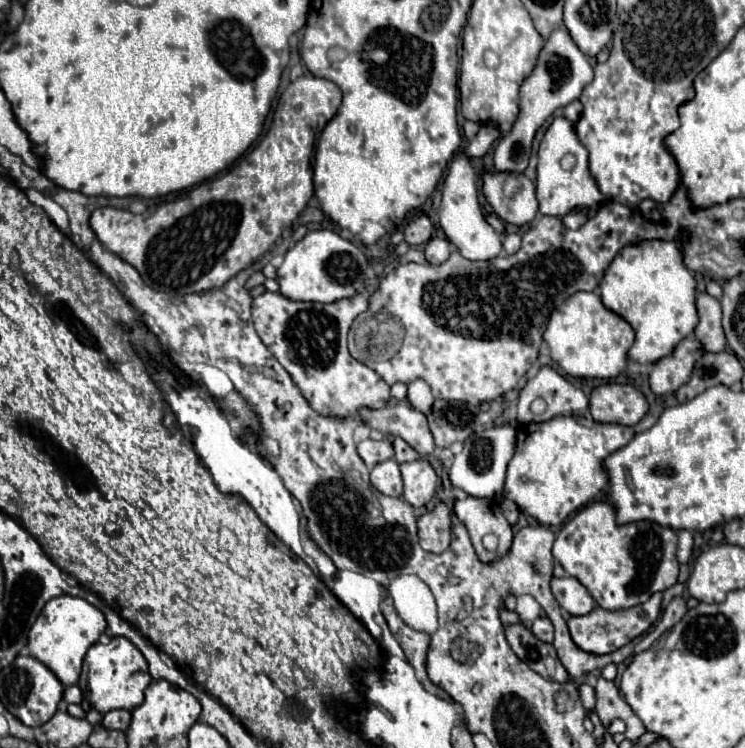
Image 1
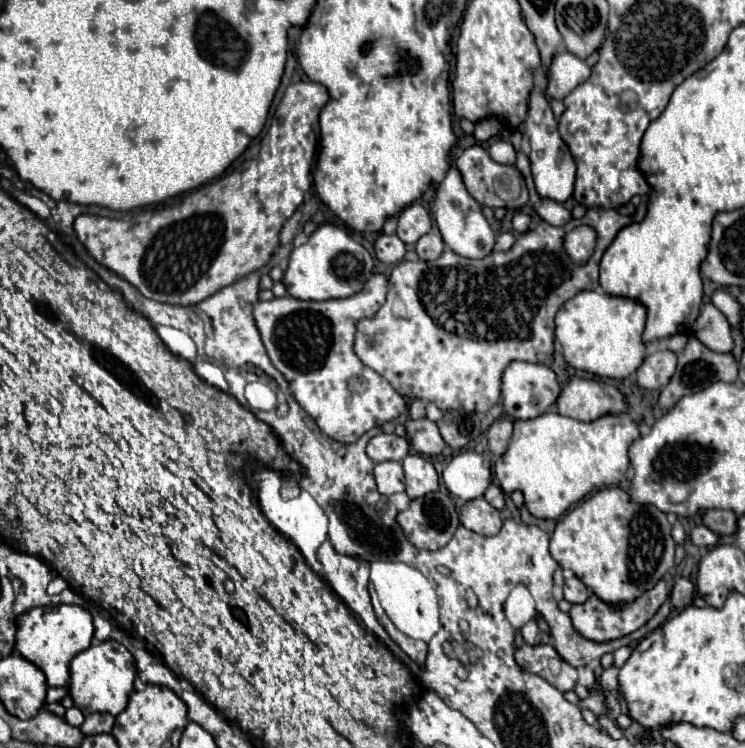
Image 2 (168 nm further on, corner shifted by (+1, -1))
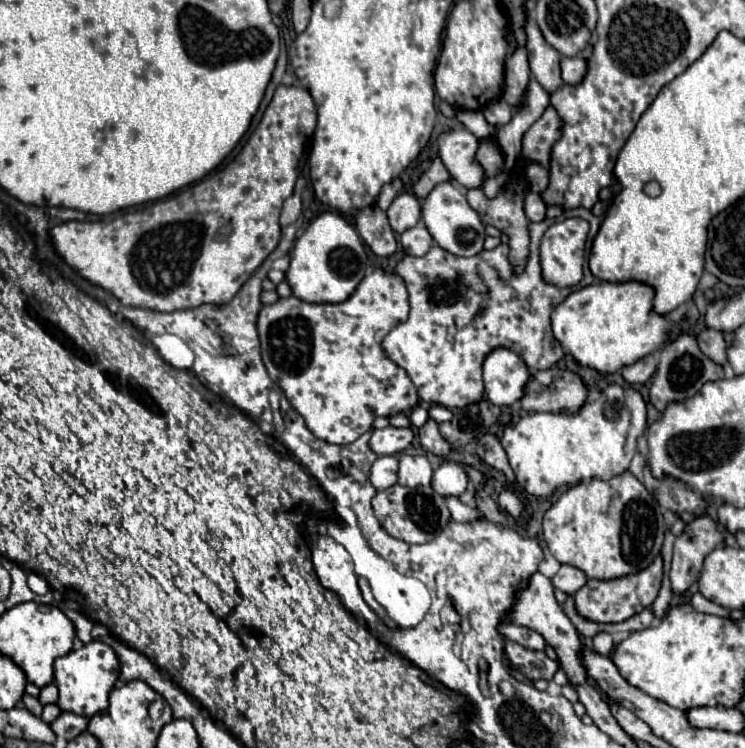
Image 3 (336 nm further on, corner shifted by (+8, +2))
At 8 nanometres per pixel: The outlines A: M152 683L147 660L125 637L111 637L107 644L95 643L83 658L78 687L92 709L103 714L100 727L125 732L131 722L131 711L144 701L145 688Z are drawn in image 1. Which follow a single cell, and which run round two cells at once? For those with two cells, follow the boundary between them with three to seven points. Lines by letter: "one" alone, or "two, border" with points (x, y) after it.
A: two, border (130, 712), (124, 708), (119, 708), (108, 710), (103, 714)

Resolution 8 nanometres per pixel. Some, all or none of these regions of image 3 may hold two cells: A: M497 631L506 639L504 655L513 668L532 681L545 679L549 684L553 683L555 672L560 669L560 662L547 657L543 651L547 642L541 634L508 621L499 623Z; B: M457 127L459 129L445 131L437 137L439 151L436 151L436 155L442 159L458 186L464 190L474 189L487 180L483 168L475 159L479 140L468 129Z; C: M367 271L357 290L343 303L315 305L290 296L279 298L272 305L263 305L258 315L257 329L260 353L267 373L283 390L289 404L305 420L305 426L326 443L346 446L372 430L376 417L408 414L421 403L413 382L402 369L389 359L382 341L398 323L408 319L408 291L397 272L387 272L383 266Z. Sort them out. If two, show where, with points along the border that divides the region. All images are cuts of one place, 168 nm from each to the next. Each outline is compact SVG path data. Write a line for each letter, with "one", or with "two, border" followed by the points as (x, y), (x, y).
A: two, border (506, 640), (512, 640), (526, 648), (542, 651)
B: one
C: one

